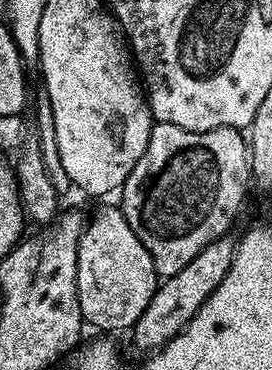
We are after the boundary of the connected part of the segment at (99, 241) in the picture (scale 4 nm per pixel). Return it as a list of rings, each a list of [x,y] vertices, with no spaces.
[[[112,206],[112,208],[100,208],[84,225],[84,232],[80,236],[80,245],[76,248],[78,250],[78,302],[82,306],[82,314],[84,315],[85,325],[96,328],[101,328],[101,333],[112,334],[108,332],[120,332],[123,330],[130,330],[138,322],[138,318],[142,318],[142,314],[146,310],[146,306],[150,306],[150,298],[154,298],[156,293],[156,285],[158,277],[154,270],[154,262],[150,258],[150,250],[146,250],[146,246],[142,246],[142,242],[138,242],[138,234],[134,234],[134,230],[130,230],[130,222],[126,222],[124,213],[120,211],[119,207]]]

